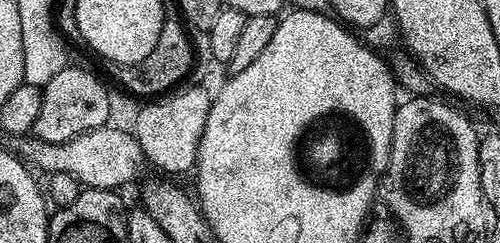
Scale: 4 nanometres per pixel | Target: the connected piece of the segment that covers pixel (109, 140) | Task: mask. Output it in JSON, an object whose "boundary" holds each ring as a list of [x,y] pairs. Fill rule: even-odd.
{"boundary":[[[112,126],[90,129],[84,135],[74,137],[65,143],[44,143],[38,138],[29,138],[27,162],[37,172],[44,171],[43,173],[48,175],[70,173],[70,177],[77,179],[85,188],[93,187],[103,191],[121,189],[120,187],[134,182],[143,173],[146,160],[135,134],[131,130],[119,131]]]}

